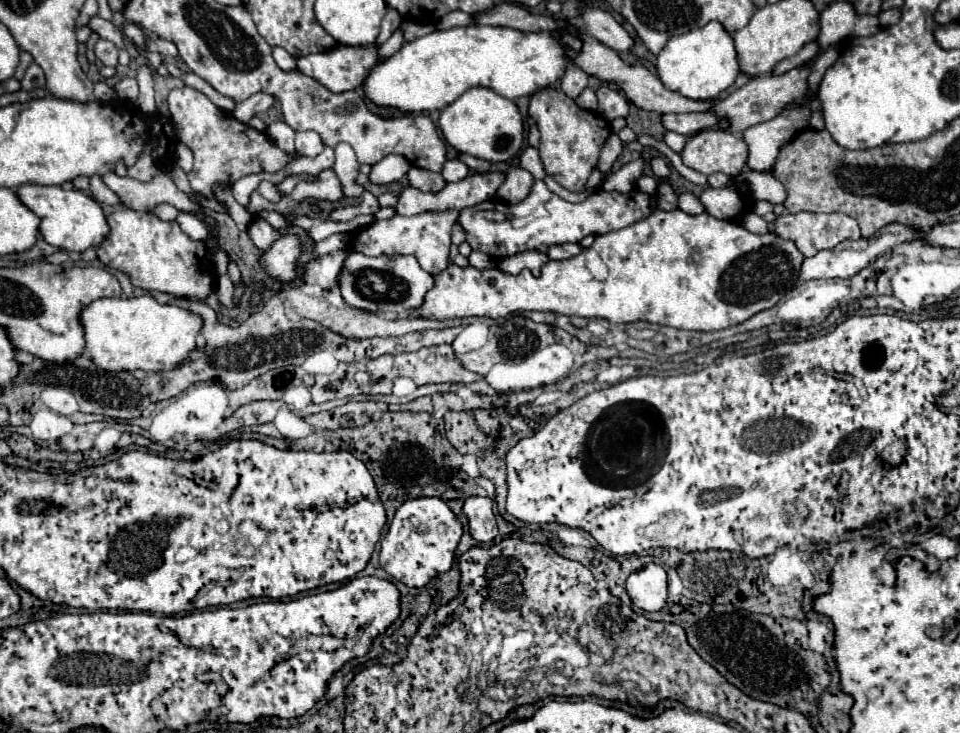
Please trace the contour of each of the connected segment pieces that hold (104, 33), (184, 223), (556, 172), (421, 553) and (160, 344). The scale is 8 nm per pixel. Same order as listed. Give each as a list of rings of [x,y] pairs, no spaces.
[[[95,15],[95,17],[89,19],[87,27],[89,27],[91,31],[95,31],[101,39],[113,41],[117,47],[123,47],[123,33],[121,33],[121,29],[115,27],[111,21],[105,21],[105,19],[101,19],[99,15]]]
[[[179,213],[177,215],[177,223],[181,225],[181,229],[195,241],[205,241],[207,237],[207,229],[203,225],[203,221],[191,213]]]
[[[559,89],[535,91],[529,101],[529,115],[535,119],[537,129],[541,133],[539,153],[545,165],[545,173],[569,191],[583,191],[591,171],[597,165],[599,153],[611,133],[609,123],[601,115],[577,107],[575,101]]]
[[[409,499],[395,511],[395,517],[389,525],[389,533],[381,541],[381,567],[407,587],[425,587],[435,575],[445,573],[453,567],[461,535],[463,525],[457,521],[457,515],[447,507],[443,499]]]
[[[151,295],[141,297],[103,297],[95,299],[83,311],[79,313],[83,331],[85,331],[85,353],[93,359],[95,365],[99,365],[105,371],[167,371],[183,363],[183,359],[195,349],[195,337],[203,327],[203,321],[199,315],[189,313],[187,309],[175,307],[175,305],[159,305]]]

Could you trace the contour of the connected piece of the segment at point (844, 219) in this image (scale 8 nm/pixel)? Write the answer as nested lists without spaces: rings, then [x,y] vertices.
[[[785,213],[773,219],[771,223],[771,231],[775,231],[775,235],[779,235],[781,239],[789,239],[797,245],[797,249],[803,253],[803,257],[813,257],[817,251],[821,249],[831,249],[835,245],[839,245],[845,239],[859,239],[859,225],[855,219],[851,219],[845,213]]]

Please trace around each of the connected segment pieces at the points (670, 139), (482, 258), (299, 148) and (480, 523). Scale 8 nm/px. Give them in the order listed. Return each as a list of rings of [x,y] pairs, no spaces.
[[[665,133],[665,143],[675,151],[675,153],[681,153],[683,151],[683,147],[685,147],[685,143],[687,143],[687,139],[689,137],[685,137],[685,135],[679,135],[679,133]]]
[[[471,251],[471,255],[469,255],[469,263],[473,265],[473,267],[477,267],[477,269],[489,269],[489,267],[495,267],[495,263],[493,263],[493,259],[487,255],[487,253],[481,253],[481,251]]]
[[[299,131],[295,135],[295,151],[303,157],[317,157],[325,149],[321,137],[315,131]]]
[[[469,497],[463,505],[463,515],[469,521],[469,533],[475,541],[489,543],[497,539],[499,531],[493,515],[493,501],[489,497]]]

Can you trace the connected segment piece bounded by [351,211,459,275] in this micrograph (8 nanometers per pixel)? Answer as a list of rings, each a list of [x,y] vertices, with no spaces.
[[[443,211],[443,213],[419,213],[411,217],[395,215],[387,221],[377,221],[357,233],[351,251],[365,251],[365,255],[413,255],[417,257],[419,265],[437,275],[439,271],[447,269],[449,265],[449,247],[451,247],[451,227],[455,225],[459,211]]]

